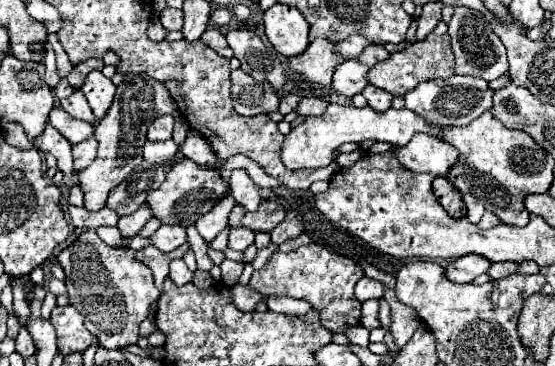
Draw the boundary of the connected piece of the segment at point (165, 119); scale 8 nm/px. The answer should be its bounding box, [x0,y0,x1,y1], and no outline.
[148,115,174,143]

